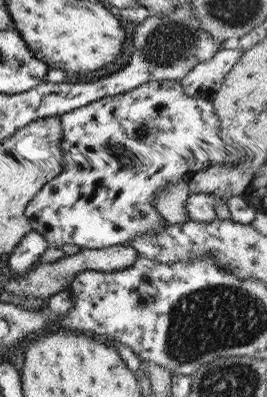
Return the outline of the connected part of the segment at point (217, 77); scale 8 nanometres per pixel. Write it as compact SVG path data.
M220 48L210 58L197 62L179 80L182 92L186 96L210 99L222 84L228 70L238 62L240 54L242 49L239 48Z

